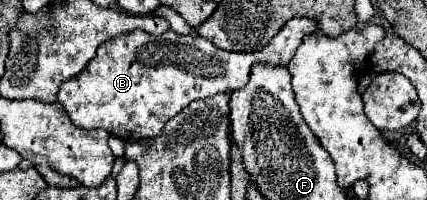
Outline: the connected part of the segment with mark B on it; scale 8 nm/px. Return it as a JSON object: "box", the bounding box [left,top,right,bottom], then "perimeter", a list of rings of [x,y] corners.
{"box":[58,17,316,143],"perimeter":[[[306,17],[290,19],[264,49],[254,53],[224,51],[200,35],[178,35],[174,31],[152,35],[138,29],[102,43],[86,69],[62,83],[58,101],[76,127],[100,127],[126,143],[154,139],[162,133],[166,121],[194,99],[244,87],[254,63],[286,67],[302,43],[302,37],[314,29],[316,23]]]}

